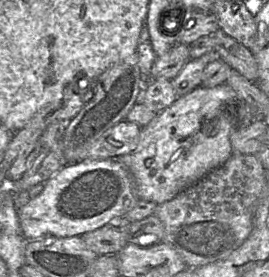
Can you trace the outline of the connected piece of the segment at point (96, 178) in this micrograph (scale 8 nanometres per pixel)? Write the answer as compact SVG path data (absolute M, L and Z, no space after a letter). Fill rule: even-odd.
M117 158L84 159L63 166L44 184L43 191L17 210L22 234L30 241L47 236L81 236L96 230L112 220L124 217L138 202L134 177Z

